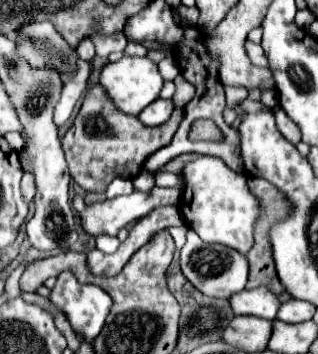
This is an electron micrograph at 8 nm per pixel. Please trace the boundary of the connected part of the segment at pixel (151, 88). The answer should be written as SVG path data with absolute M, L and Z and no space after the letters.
M146 56L144 58L120 58L118 62L108 62L102 72L100 72L100 86L104 88L106 96L112 100L112 104L126 112L126 114L132 114L132 116L138 116L142 112L142 108L146 108L150 102L154 102L160 94L160 88L162 88L162 76L158 72L158 66L156 62L148 60Z

